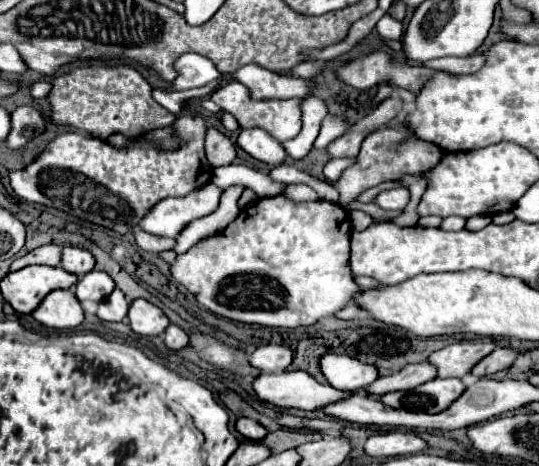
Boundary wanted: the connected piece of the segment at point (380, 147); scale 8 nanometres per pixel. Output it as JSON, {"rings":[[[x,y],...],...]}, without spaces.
{"rings":[[[379,128],[373,134],[369,134],[363,144],[361,152],[357,156],[357,164],[347,168],[343,172],[343,178],[339,178],[333,188],[339,192],[339,204],[351,204],[357,200],[357,196],[381,182],[397,180],[409,174],[419,174],[429,166],[435,166],[441,160],[443,150],[435,146],[433,142],[425,142],[413,134],[407,134],[399,128]]]}

